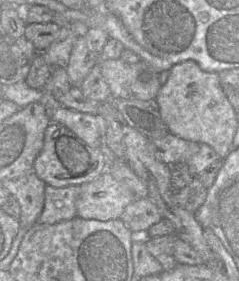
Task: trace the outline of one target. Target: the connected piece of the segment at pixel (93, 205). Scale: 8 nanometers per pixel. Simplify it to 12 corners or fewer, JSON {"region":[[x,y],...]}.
{"region":[[104,171],[80,185],[77,217],[120,219],[135,195]]}

